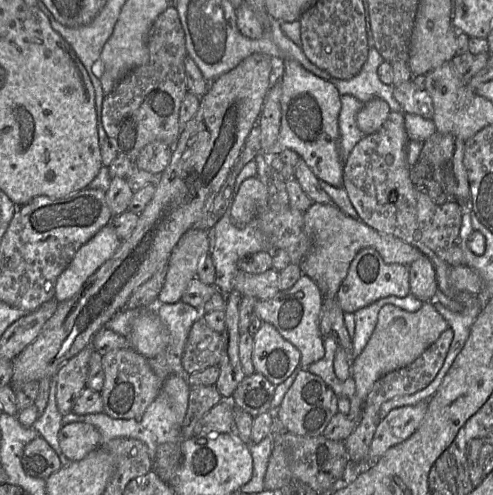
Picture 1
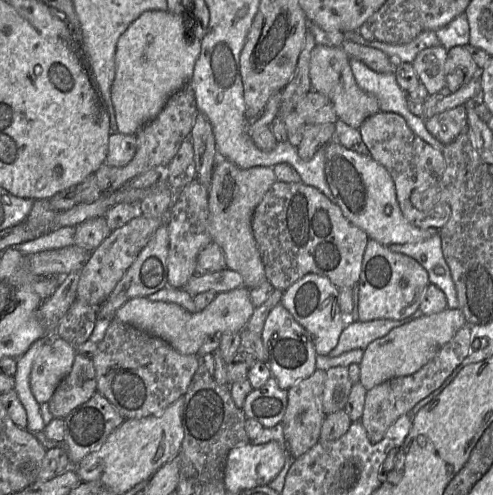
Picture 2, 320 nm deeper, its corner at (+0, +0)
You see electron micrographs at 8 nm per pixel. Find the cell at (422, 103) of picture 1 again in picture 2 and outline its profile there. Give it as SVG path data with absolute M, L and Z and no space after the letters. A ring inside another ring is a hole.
M464 105L436 114L425 120L429 133L443 145L452 143L467 128Z

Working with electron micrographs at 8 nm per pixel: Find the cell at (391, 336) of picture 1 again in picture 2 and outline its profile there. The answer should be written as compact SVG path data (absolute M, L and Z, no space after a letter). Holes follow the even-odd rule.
M459 308L421 317L392 329L385 336L372 341L363 350L360 365L360 383L368 391L374 386L395 377L413 374L430 361L438 350L449 342L456 332L466 325Z

